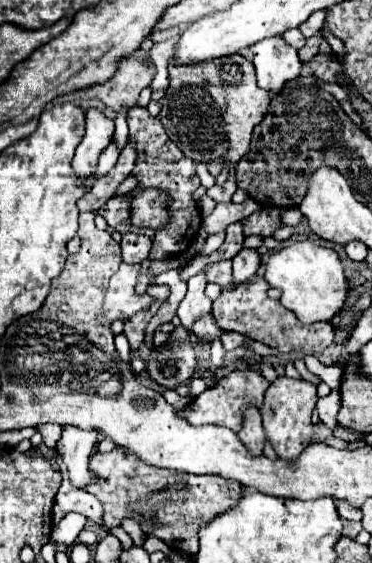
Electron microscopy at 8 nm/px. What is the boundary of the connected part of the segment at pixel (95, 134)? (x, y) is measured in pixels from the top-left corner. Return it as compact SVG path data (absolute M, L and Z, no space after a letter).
M90 108L86 112L86 134L76 148L72 166L80 178L86 178L94 172L94 164L100 152L112 142L114 120L108 118L102 110Z

